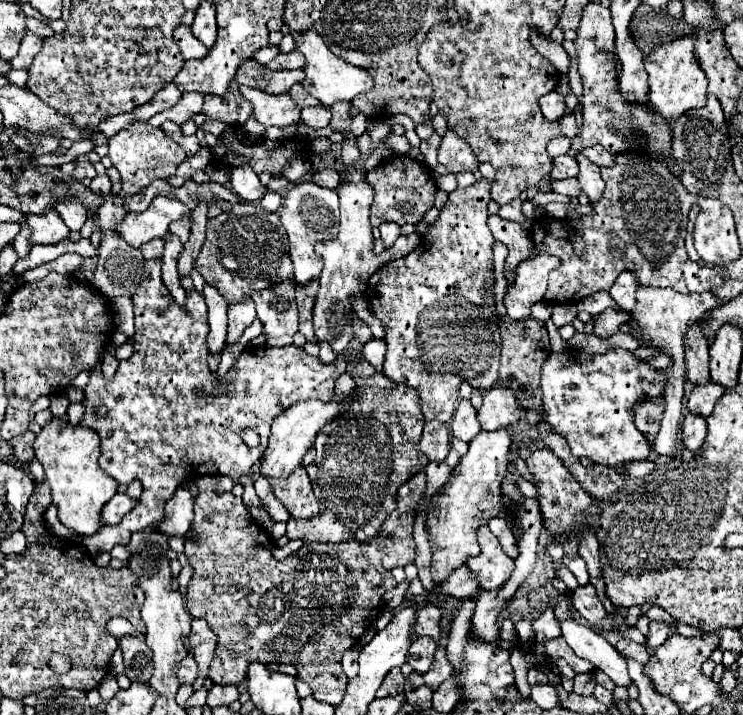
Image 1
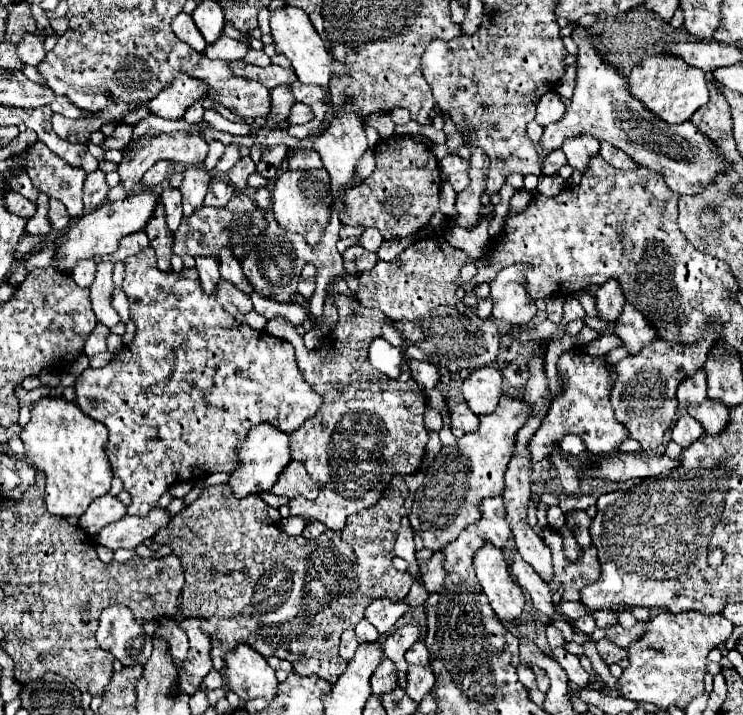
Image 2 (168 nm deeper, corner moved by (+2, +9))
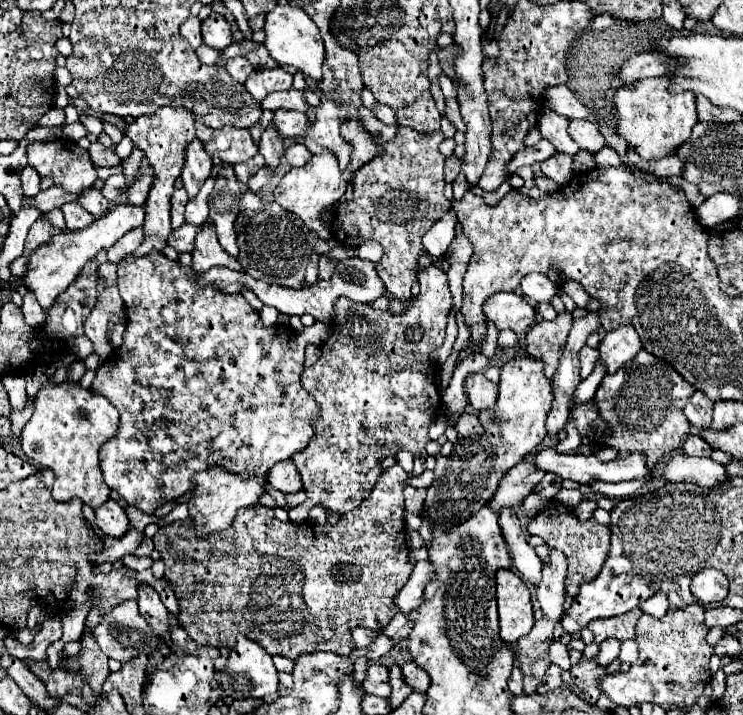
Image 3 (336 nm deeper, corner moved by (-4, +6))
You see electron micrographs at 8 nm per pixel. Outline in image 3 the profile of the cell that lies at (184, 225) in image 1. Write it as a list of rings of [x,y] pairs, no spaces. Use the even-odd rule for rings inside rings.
[[[175,189],[171,197],[171,225],[173,229],[179,229],[179,225],[185,223],[185,205],[189,197],[185,189]]]

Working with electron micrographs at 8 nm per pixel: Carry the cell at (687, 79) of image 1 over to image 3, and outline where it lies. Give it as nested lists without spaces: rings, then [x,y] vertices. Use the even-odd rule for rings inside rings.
[[[663,75],[663,77],[653,77],[653,79],[639,79],[639,81],[635,81],[633,85],[625,85],[625,87],[621,87],[621,89],[617,89],[617,93],[615,93],[615,109],[613,109],[613,115],[615,115],[615,119],[617,119],[617,121],[615,121],[615,123],[617,123],[617,131],[627,139],[629,147],[633,147],[633,149],[635,149],[641,157],[645,157],[645,159],[659,159],[659,157],[667,157],[667,155],[671,155],[675,147],[679,147],[683,141],[689,139],[691,129],[693,129],[693,125],[697,123],[697,103],[695,103],[695,93],[693,93],[693,91],[671,93],[671,91],[669,91],[671,83],[673,83],[673,79],[667,77],[667,75]]]

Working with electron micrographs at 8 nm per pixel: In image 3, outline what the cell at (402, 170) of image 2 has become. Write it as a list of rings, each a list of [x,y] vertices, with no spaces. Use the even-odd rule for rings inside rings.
[[[398,126],[395,139],[383,143],[379,157],[375,155],[357,171],[353,199],[341,203],[333,221],[333,235],[343,247],[359,247],[369,239],[383,245],[385,255],[379,261],[379,277],[397,297],[411,297],[411,285],[417,279],[417,257],[423,251],[421,237],[451,209],[449,199],[443,195],[445,159],[439,153],[443,139],[441,131],[423,135],[411,127]]]

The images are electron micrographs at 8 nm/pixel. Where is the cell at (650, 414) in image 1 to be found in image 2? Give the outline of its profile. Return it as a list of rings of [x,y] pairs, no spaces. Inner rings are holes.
[[[711,320],[701,344],[687,348],[681,344],[673,346],[671,342],[653,340],[649,346],[641,348],[639,354],[613,364],[613,370],[617,370],[617,382],[613,382],[609,400],[615,408],[615,420],[629,430],[629,438],[637,440],[645,452],[655,452],[663,444],[667,428],[677,418],[677,386],[685,378],[693,376],[697,368],[703,368],[707,354],[717,340],[717,330],[721,330],[721,326]]]

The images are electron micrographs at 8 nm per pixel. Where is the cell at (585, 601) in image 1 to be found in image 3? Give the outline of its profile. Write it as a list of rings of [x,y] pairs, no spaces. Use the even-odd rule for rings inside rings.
[[[549,501],[549,505],[545,509],[541,509],[541,513],[535,519],[529,521],[529,533],[543,537],[549,547],[565,553],[565,557],[569,561],[565,591],[571,597],[577,597],[581,583],[593,581],[599,575],[599,571],[607,559],[607,553],[609,553],[609,527],[597,523],[595,519],[581,523],[575,519],[575,515],[567,507],[559,505],[557,501]]]

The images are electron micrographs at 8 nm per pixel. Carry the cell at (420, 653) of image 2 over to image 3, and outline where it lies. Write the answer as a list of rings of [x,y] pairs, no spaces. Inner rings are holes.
[[[407,661],[407,663],[403,665],[403,677],[405,677],[405,681],[407,681],[413,689],[417,689],[417,691],[427,691],[427,689],[429,689],[431,679],[429,679],[427,671],[421,669],[415,661]]]

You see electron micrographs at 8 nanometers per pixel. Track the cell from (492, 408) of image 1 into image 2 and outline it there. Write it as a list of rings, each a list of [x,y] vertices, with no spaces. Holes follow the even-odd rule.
[[[493,366],[479,368],[463,380],[461,392],[477,416],[491,414],[499,402],[499,396],[503,394],[503,376]]]

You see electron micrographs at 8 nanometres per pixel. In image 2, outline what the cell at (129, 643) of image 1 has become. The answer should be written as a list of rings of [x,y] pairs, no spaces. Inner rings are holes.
[[[115,604],[101,612],[97,642],[103,650],[109,650],[123,666],[145,664],[151,656],[151,636],[137,624],[133,612],[127,606]]]

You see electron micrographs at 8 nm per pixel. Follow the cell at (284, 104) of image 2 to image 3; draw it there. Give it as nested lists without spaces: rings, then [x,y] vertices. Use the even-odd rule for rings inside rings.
[[[271,121],[271,125],[263,131],[261,141],[259,141],[259,153],[265,157],[265,163],[271,167],[277,167],[283,153],[285,153],[285,145],[283,145],[283,137],[281,133],[275,129],[275,123]]]

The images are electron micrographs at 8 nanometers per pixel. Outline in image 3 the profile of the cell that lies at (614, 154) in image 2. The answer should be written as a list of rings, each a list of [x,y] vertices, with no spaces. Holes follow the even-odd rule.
[[[627,149],[627,155],[625,159],[629,163],[633,163],[637,169],[641,169],[643,173],[647,175],[653,175],[653,177],[667,177],[667,175],[681,175],[681,169],[683,169],[683,163],[679,157],[671,155],[671,157],[663,157],[663,159],[643,159],[643,157],[637,157],[637,153],[633,149]]]

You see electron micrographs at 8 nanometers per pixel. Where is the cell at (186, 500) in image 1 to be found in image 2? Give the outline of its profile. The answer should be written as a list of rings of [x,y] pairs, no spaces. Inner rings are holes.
[[[153,508],[147,516],[123,516],[121,520],[105,526],[99,534],[99,542],[111,550],[129,548],[135,550],[147,538],[151,538],[159,528],[163,528],[171,518],[165,510]]]

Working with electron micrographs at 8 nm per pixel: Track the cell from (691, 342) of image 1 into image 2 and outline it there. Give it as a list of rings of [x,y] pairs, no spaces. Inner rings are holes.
[[[697,370],[695,376],[683,380],[681,386],[677,388],[677,402],[681,406],[697,404],[697,402],[703,402],[705,398],[707,398],[707,378],[703,370]]]

